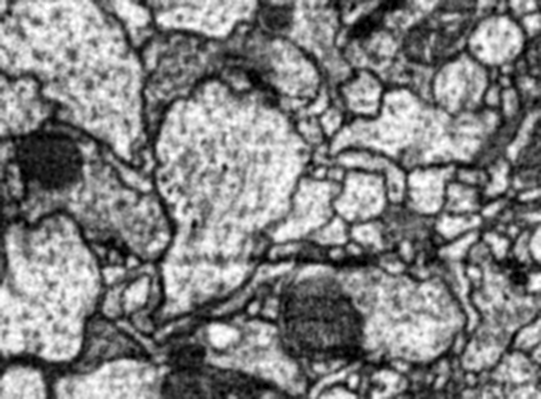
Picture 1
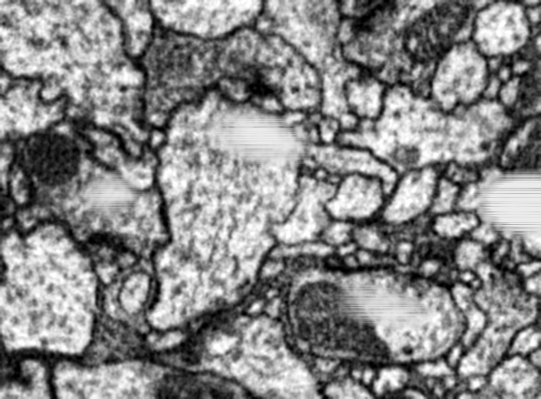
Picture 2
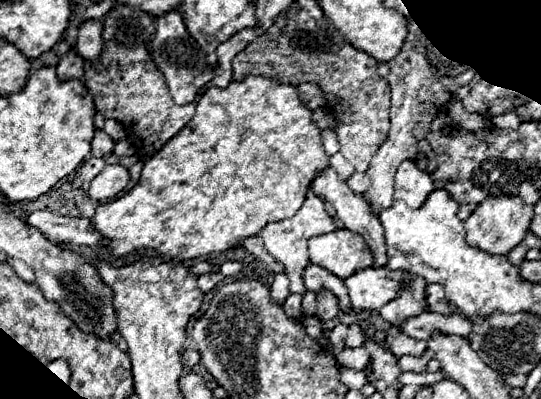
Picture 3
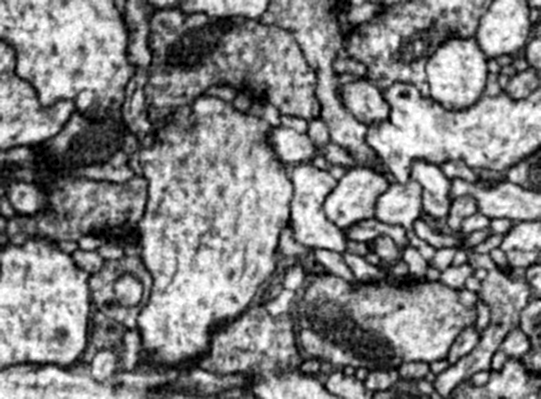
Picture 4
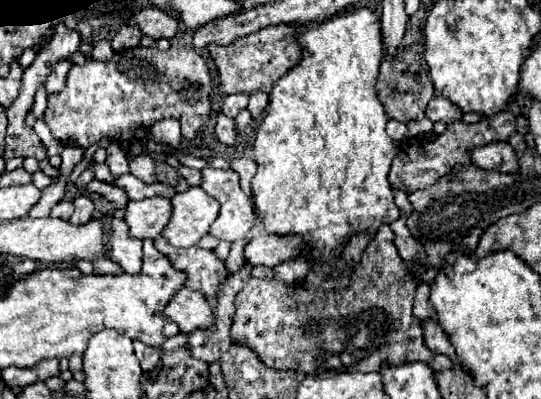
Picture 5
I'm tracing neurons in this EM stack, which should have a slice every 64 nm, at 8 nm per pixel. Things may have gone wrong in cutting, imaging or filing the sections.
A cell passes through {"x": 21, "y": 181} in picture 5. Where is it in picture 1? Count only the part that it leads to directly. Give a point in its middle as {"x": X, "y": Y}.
{"x": 521, "y": 246}

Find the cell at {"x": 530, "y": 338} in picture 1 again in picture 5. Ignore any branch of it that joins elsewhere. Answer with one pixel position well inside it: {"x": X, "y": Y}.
{"x": 4, "y": 89}

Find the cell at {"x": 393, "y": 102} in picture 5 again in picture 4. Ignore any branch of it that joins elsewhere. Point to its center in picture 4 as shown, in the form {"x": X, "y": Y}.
{"x": 101, "y": 283}

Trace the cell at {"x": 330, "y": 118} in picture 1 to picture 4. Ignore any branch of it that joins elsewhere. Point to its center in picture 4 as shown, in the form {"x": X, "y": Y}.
{"x": 318, "y": 132}

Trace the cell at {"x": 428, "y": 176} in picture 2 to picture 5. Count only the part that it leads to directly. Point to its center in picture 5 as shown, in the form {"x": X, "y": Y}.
{"x": 146, "y": 216}

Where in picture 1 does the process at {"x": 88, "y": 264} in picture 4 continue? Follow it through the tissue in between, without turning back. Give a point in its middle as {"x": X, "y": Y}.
{"x": 113, "y": 275}

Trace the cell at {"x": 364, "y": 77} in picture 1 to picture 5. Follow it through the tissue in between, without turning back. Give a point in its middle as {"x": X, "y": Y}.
{"x": 189, "y": 308}

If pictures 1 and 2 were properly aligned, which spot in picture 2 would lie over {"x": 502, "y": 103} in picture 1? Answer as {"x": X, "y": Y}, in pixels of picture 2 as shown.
{"x": 499, "y": 102}

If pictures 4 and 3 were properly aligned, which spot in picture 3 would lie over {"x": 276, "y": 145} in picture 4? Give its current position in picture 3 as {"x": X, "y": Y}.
{"x": 310, "y": 168}

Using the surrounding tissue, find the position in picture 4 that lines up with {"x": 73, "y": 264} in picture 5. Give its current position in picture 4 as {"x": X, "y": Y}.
{"x": 471, "y": 170}

